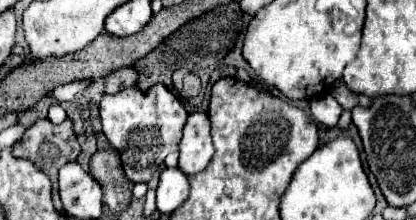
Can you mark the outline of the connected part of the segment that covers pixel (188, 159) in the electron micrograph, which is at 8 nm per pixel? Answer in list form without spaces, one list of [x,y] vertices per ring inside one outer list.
[[[194,112],[188,116],[184,126],[184,136],[180,140],[180,156],[178,156],[178,168],[190,176],[208,166],[212,160],[214,146],[210,138],[210,120],[208,114]]]

